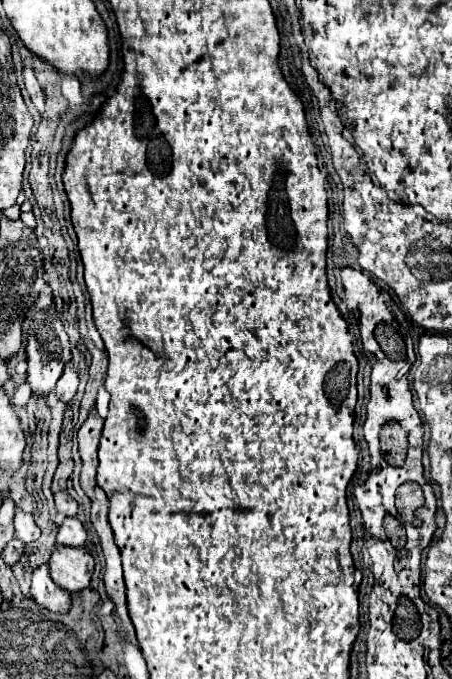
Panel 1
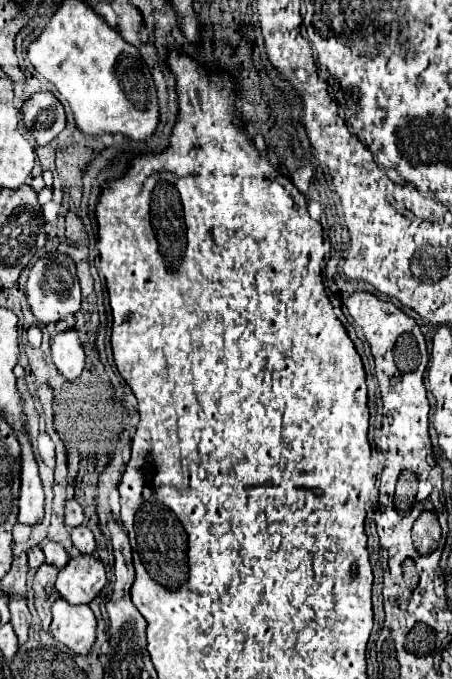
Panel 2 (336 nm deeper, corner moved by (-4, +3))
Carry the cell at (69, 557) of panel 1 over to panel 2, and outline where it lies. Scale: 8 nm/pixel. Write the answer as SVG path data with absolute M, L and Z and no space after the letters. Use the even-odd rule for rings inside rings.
M79 554L59 570L55 588L69 604L89 604L105 586L105 566L99 558Z

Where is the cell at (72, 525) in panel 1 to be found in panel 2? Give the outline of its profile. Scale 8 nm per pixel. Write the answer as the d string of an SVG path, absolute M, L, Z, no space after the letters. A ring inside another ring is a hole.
M87 526L73 528L71 536L73 536L73 546L81 554L93 554L95 552L95 538L93 538L93 532Z

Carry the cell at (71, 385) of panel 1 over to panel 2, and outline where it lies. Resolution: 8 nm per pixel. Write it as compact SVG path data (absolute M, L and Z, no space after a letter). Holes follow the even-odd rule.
M77 330L59 332L51 340L51 356L55 366L67 380L77 378L85 366L85 350Z

